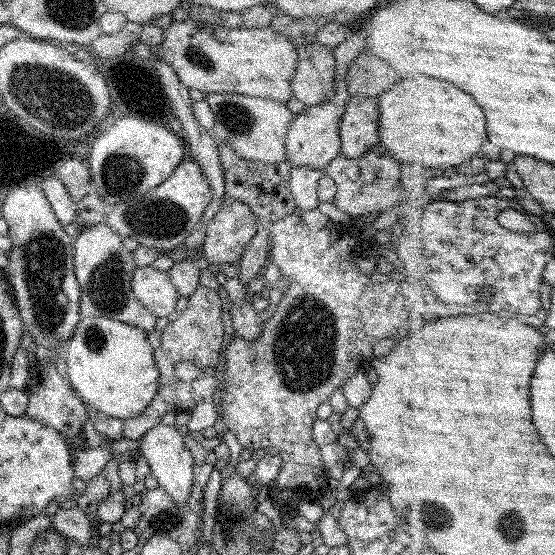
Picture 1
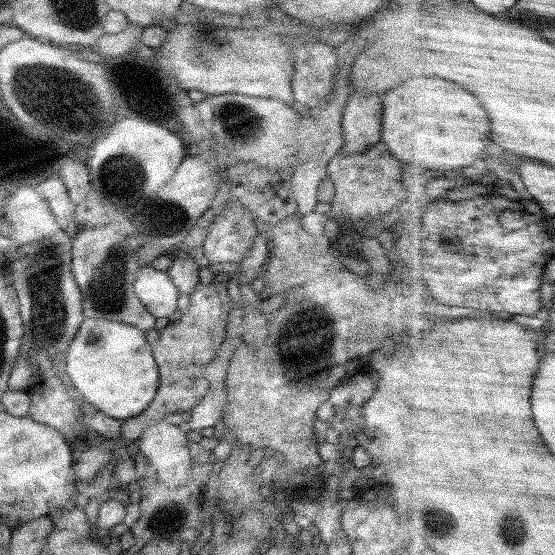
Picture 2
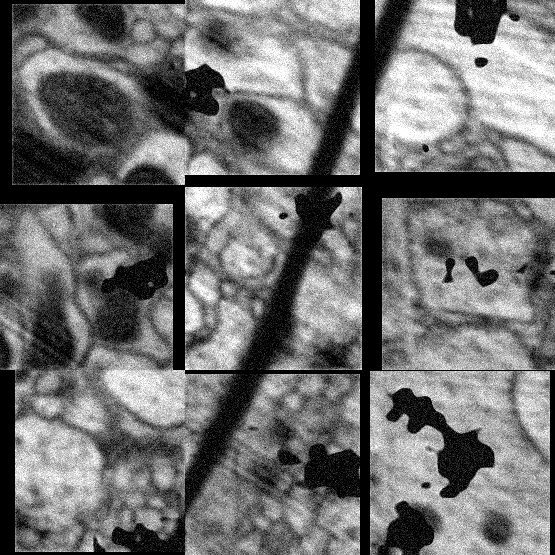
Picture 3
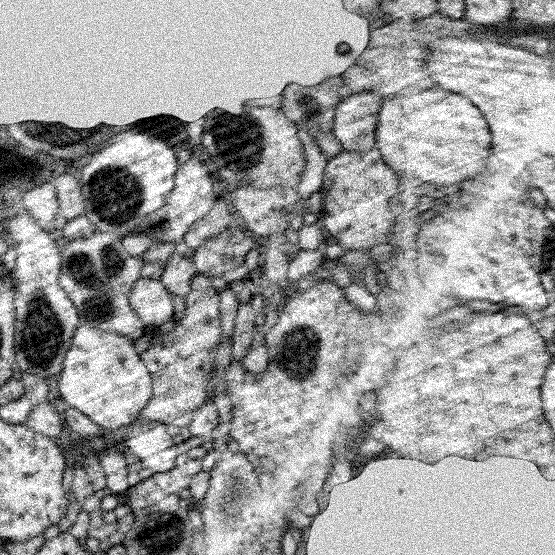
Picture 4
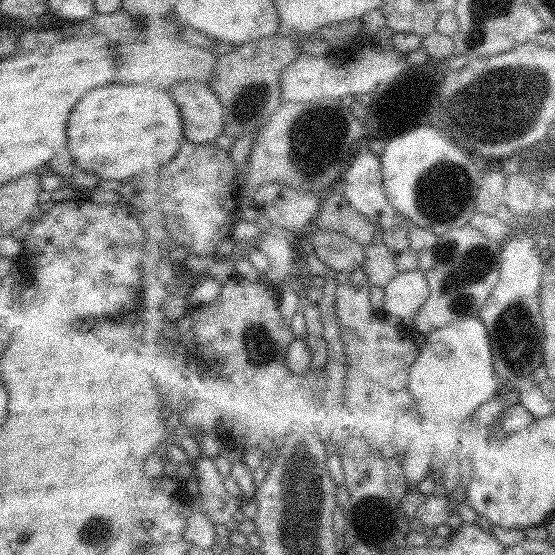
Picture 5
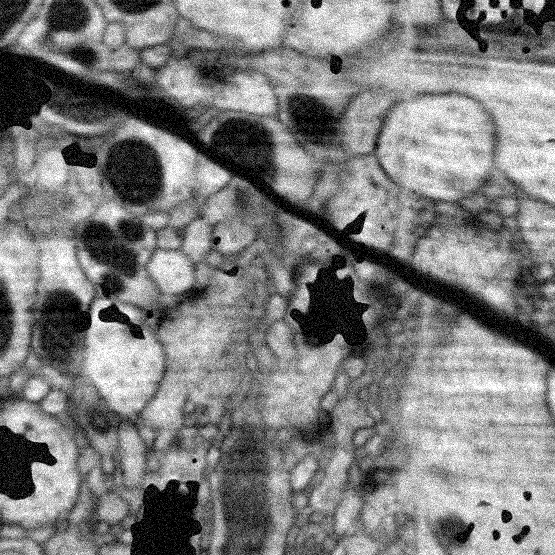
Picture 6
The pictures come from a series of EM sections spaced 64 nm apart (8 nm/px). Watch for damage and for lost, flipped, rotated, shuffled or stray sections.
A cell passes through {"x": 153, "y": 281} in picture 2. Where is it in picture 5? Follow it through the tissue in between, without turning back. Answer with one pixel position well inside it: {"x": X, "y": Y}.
{"x": 405, "y": 294}

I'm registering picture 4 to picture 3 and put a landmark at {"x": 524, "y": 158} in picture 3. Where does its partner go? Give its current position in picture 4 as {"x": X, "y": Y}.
{"x": 548, "y": 171}

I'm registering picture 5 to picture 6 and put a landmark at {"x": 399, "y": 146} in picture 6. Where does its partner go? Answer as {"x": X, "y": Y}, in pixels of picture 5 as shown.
{"x": 159, "y": 132}

